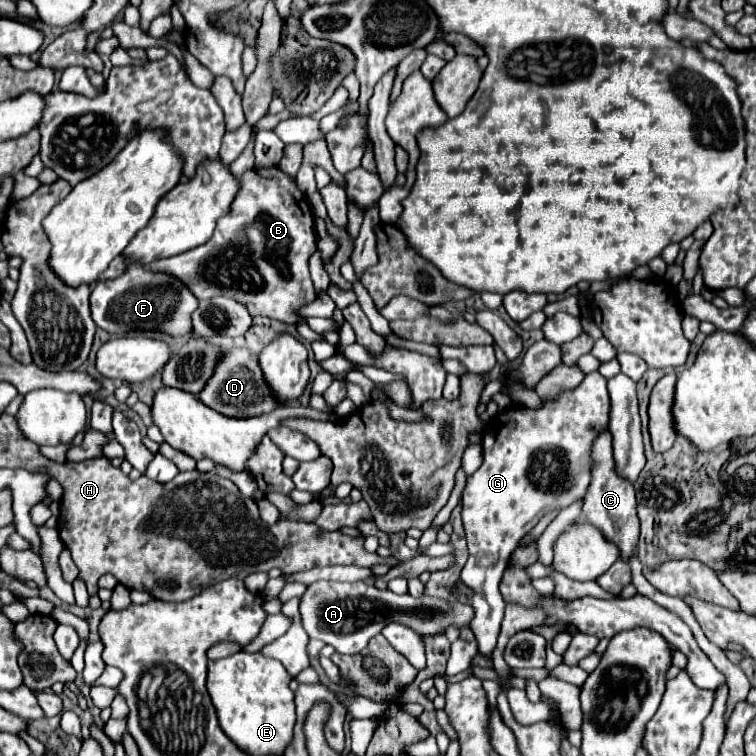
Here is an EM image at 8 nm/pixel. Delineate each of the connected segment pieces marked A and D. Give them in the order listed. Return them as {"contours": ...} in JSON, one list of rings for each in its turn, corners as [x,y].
{"contours":[[[[314,582],[308,586],[300,600],[300,616],[304,630],[310,638],[324,640],[334,646],[340,654],[358,654],[364,650],[368,640],[376,636],[386,624],[400,622],[412,628],[420,636],[436,636],[456,626],[458,630],[470,628],[474,620],[474,608],[470,604],[462,604],[458,598],[434,598],[420,596],[414,598],[410,594],[394,594],[388,588],[376,588],[366,582]]],[[[232,346],[222,352],[214,366],[214,374],[198,394],[198,400],[212,410],[230,418],[250,418],[266,412],[266,380],[260,368],[258,354],[246,346]]]]}

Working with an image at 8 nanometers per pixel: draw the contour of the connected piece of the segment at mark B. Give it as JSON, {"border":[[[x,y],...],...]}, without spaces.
{"border":[[[254,168],[240,176],[238,194],[230,206],[230,212],[216,222],[214,236],[184,254],[156,260],[144,266],[150,272],[162,272],[178,278],[198,300],[214,296],[230,296],[248,306],[252,316],[268,316],[286,324],[296,324],[296,310],[316,298],[314,286],[308,274],[308,260],[316,252],[314,214],[310,222],[310,206],[304,192],[298,190],[296,180],[280,168]]]}

